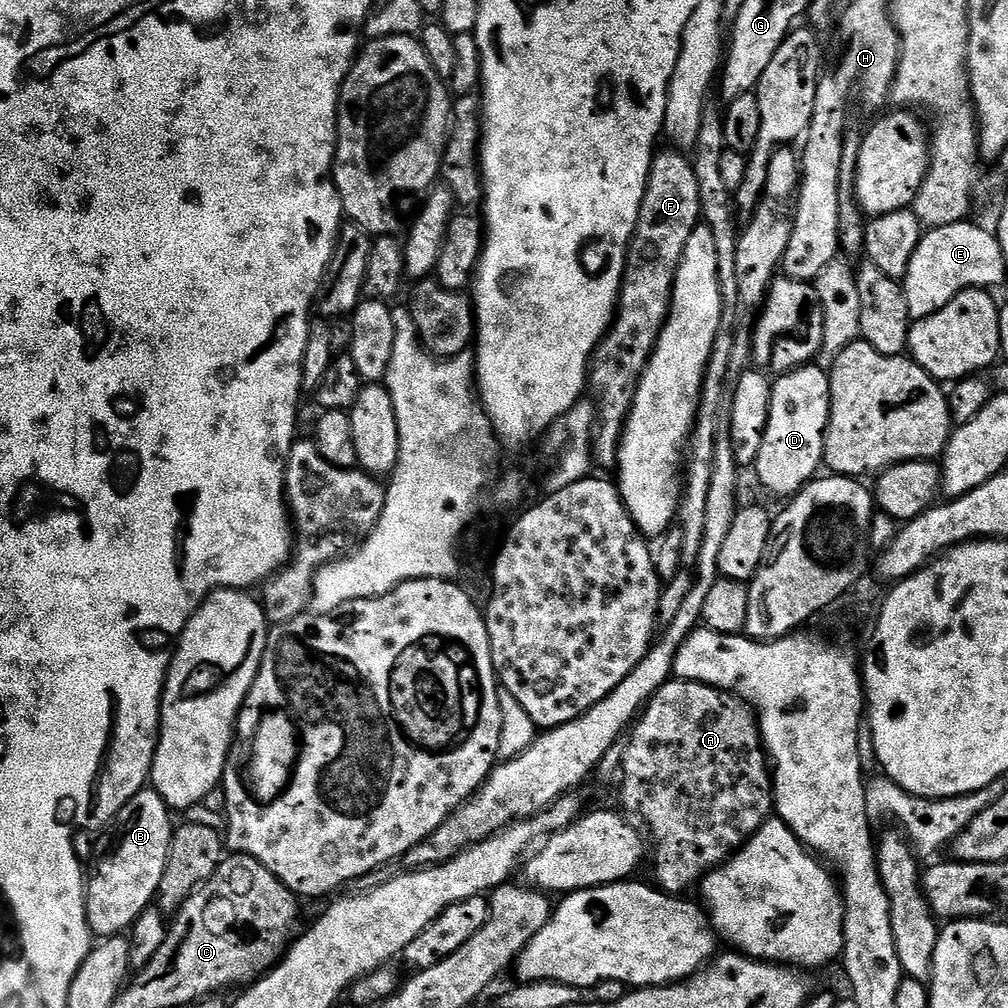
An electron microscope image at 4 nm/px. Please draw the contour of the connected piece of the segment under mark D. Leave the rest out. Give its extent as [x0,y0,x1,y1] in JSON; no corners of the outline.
[754,362,830,496]

